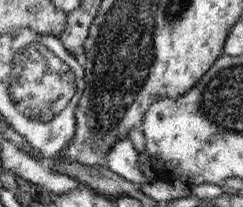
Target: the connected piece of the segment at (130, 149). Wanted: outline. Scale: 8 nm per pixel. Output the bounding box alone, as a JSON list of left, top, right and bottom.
[104,137,150,183]

